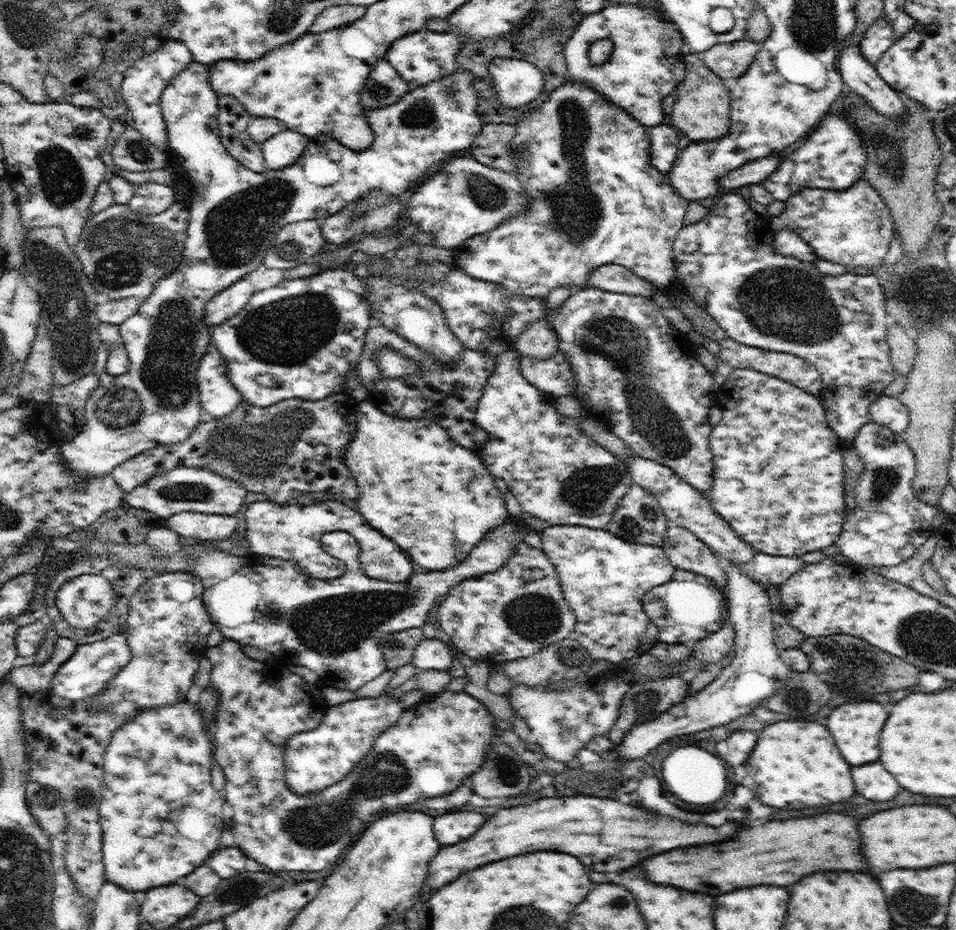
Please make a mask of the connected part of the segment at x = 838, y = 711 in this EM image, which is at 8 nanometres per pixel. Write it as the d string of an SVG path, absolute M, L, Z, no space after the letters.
M852 702L852 704L842 704L832 710L828 718L828 728L842 756L846 758L846 762L850 762L852 766L860 766L860 764L868 764L880 758L878 742L880 742L880 730L886 718L888 718L888 712L878 702Z

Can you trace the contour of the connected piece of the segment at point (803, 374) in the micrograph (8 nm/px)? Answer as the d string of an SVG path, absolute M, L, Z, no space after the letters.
M724 338L719 342L720 345L720 359L728 362L732 368L750 368L757 372L763 372L770 376L775 376L780 380L786 380L798 386L802 390L819 397L821 378L819 372L812 364L808 364L798 356L786 352L772 352L763 348L756 348L742 344L732 338Z

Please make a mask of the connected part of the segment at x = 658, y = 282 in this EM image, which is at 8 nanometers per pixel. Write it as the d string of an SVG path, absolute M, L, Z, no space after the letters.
M572 79L556 88L550 94L550 98L544 104L538 105L534 110L522 114L520 122L516 126L516 136L512 137L511 147L515 148L515 162L517 169L525 176L525 193L529 196L529 205L519 213L512 215L509 219L504 219L496 228L483 232L479 235L471 236L463 240L457 247L453 247L452 268L465 272L468 276L476 280L487 280L488 282L503 286L503 290L510 297L524 296L546 299L552 290L559 286L568 288L586 288L589 282L590 273L603 264L618 264L633 270L640 278L654 283L658 290L665 290L675 280L677 271L675 270L675 258L673 242L678 231L685 225L685 214L690 202L688 202L676 189L673 189L668 173L660 172L651 163L651 140L649 139L649 129L632 115L629 115L623 108L617 107L606 96L600 96L594 87L589 84L579 83Z

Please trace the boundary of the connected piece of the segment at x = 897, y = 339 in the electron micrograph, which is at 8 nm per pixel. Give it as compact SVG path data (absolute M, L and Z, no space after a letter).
M890 321L887 341L890 347L890 364L894 366L894 371L907 376L914 368L917 356L915 339L908 336L902 326Z

